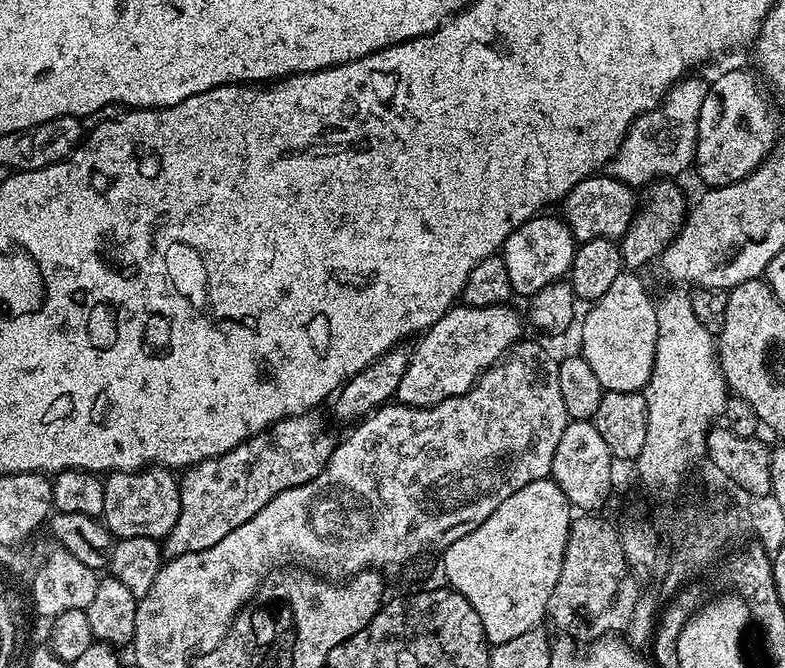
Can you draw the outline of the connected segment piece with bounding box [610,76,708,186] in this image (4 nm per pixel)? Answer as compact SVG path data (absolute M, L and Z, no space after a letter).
M687 76L678 80L676 84L665 93L658 107L642 114L631 125L629 133L611 161L611 173L625 184L637 186L636 184L642 183L643 180L646 180L645 182L651 181L654 176L652 173L658 171L660 168L676 170L678 172L684 171L687 167L689 169L695 161L698 118L701 116L702 102L705 101L707 85L706 80L703 81L700 78L694 78L694 76Z

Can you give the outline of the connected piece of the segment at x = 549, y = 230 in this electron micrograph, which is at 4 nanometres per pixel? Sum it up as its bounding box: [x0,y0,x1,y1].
[502,214,578,298]

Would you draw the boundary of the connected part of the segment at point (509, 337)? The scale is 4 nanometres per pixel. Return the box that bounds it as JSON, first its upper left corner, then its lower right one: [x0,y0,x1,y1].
[395,306,521,408]

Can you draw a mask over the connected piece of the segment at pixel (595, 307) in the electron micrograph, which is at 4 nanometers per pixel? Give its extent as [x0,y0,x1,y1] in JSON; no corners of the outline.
[580,270,657,392]

